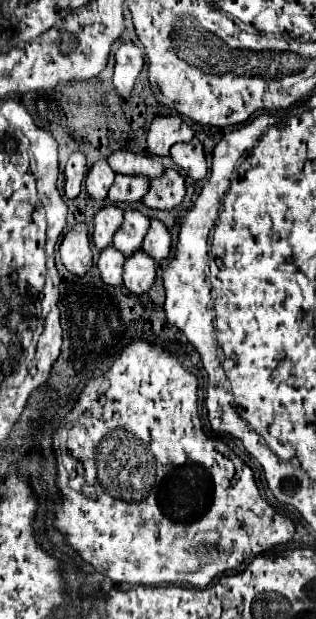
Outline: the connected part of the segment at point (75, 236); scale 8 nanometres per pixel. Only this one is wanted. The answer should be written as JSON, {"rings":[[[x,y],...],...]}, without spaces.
{"rings":[[[75,224],[61,242],[61,262],[63,266],[75,274],[85,276],[93,266],[93,254],[89,246],[89,232],[87,224]]]}

